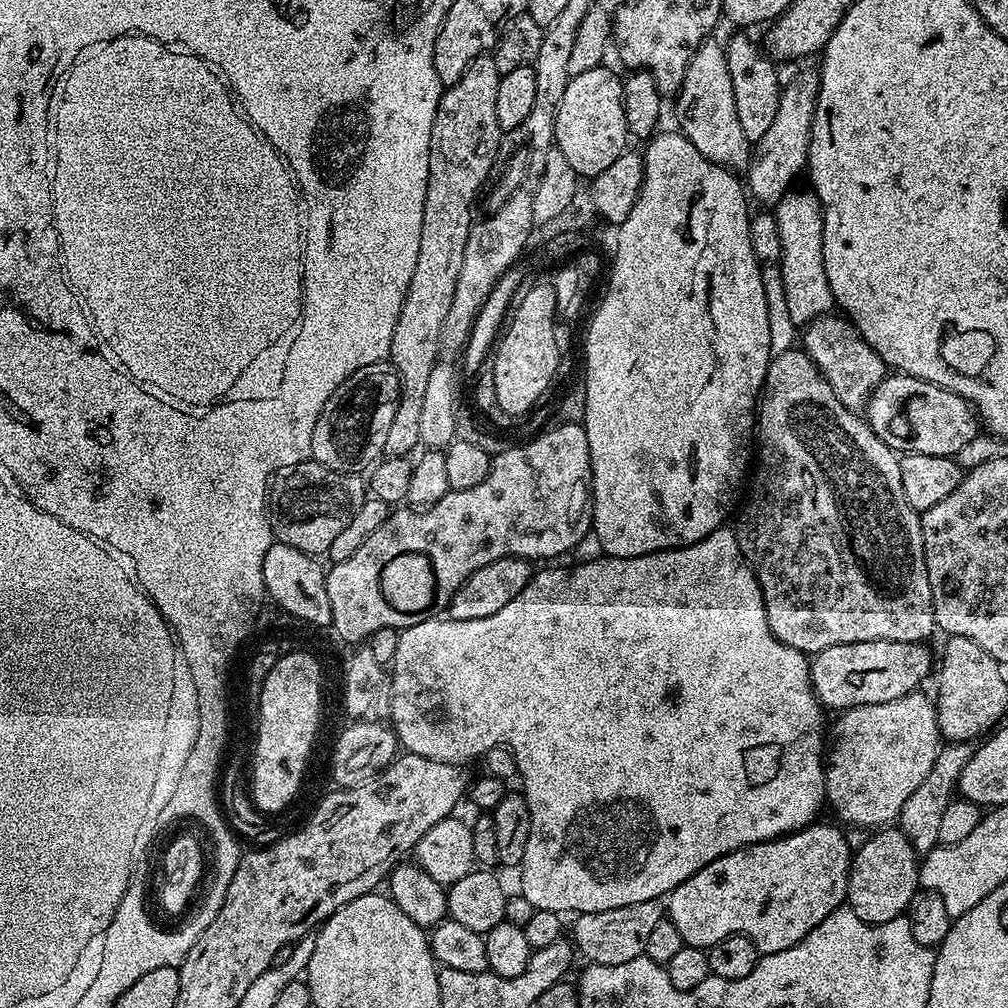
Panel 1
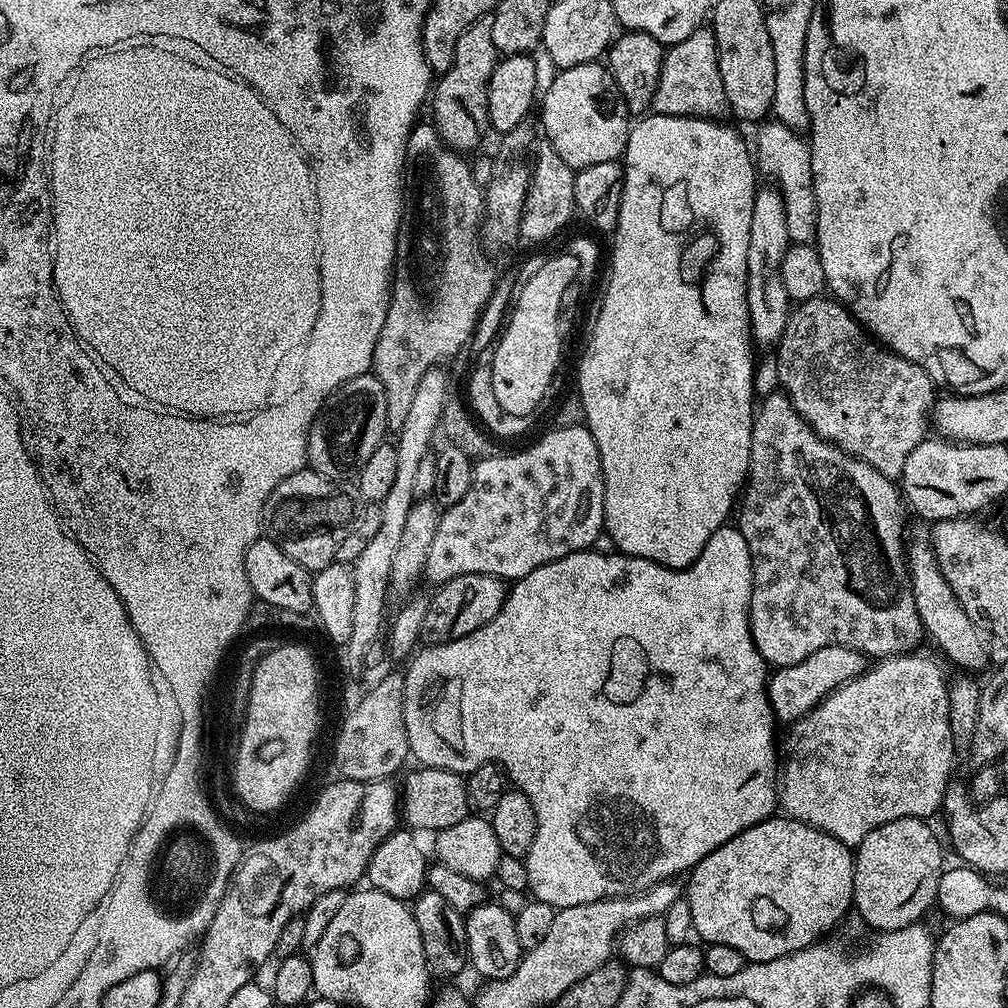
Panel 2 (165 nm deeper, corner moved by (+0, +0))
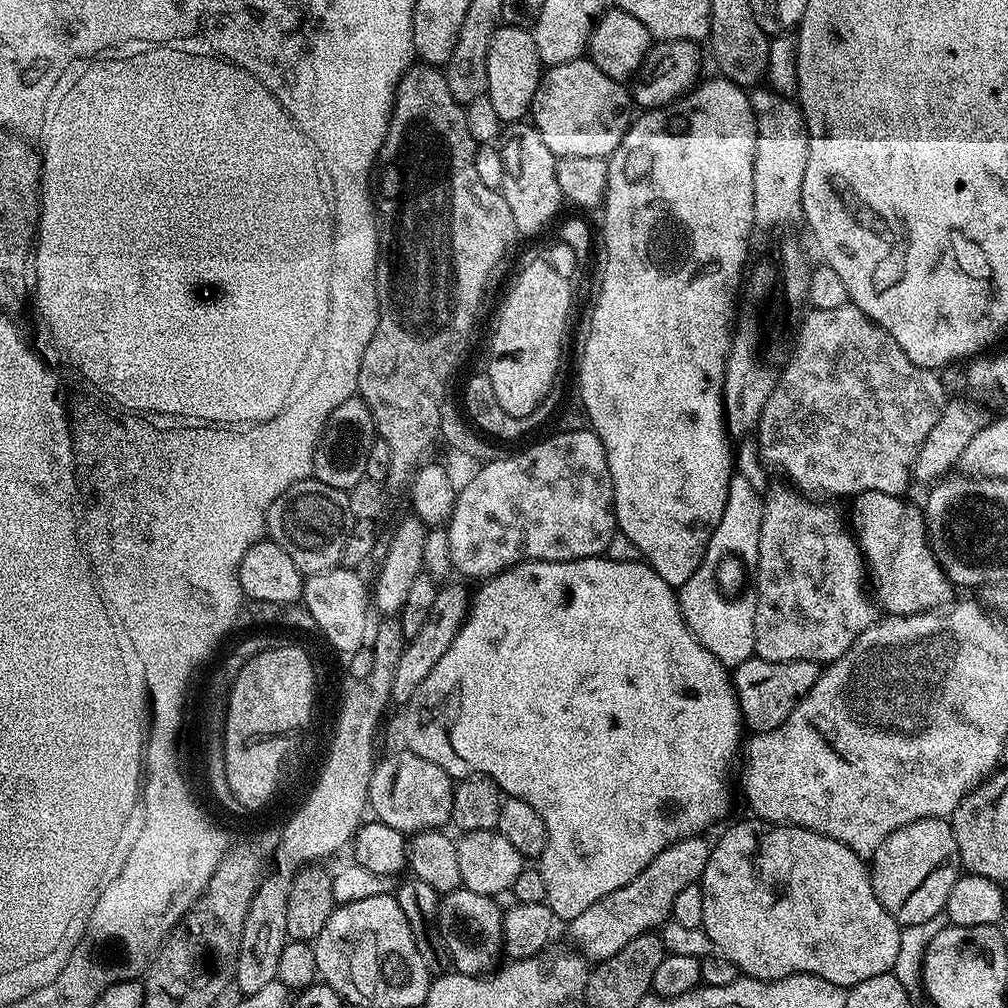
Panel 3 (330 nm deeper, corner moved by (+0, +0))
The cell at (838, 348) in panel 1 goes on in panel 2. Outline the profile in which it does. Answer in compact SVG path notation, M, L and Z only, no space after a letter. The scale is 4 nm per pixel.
M821 294L816 299L803 301L791 313L787 331L784 332L783 339L778 345L780 353L776 356L776 372L780 375L779 387L784 395L790 398L790 402L798 410L798 414L806 421L809 428L828 443L836 445L842 452L856 457L857 460L864 460L874 470L878 470L883 476L896 478L903 473L906 466L906 460L910 458L910 452L914 450L921 442L926 439L930 432L930 417L933 408L936 406L938 399L937 385L926 374L926 370L922 370L922 366L918 366L914 362L910 362L906 358L902 358L897 352L892 352L884 347L883 344L877 342L870 335L867 328L835 298L829 298L827 295Z

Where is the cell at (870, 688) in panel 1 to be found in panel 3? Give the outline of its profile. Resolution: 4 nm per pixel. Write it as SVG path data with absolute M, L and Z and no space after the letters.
M753 655L734 668L731 673L732 689L740 707L740 719L749 733L769 732L779 726L796 708L796 704L814 686L822 668L815 660L770 662Z

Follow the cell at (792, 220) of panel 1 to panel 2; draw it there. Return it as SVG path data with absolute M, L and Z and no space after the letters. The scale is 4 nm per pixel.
M775 118L769 119L764 126L765 128L756 136L756 148L754 144L755 163L763 175L765 172L773 180L769 181L779 191L786 212L786 230L789 241L793 245L811 245L816 239L818 214L812 181L812 149L809 141L801 133Z

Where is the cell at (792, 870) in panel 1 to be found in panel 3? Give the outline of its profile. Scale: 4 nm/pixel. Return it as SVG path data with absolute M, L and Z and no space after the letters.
M747 818L732 824L720 836L720 848L712 848L712 858L706 870L700 875L699 886L702 890L702 927L709 936L713 949L719 955L730 958L734 962L737 973L753 980L781 980L787 976L810 974L818 978L826 978L826 982L834 982L842 989L850 989L874 975L892 972L896 967L898 946L902 925L878 902L872 885L872 873L865 857L854 854L841 840L811 832L808 828L797 828L786 824L769 824L767 820Z

